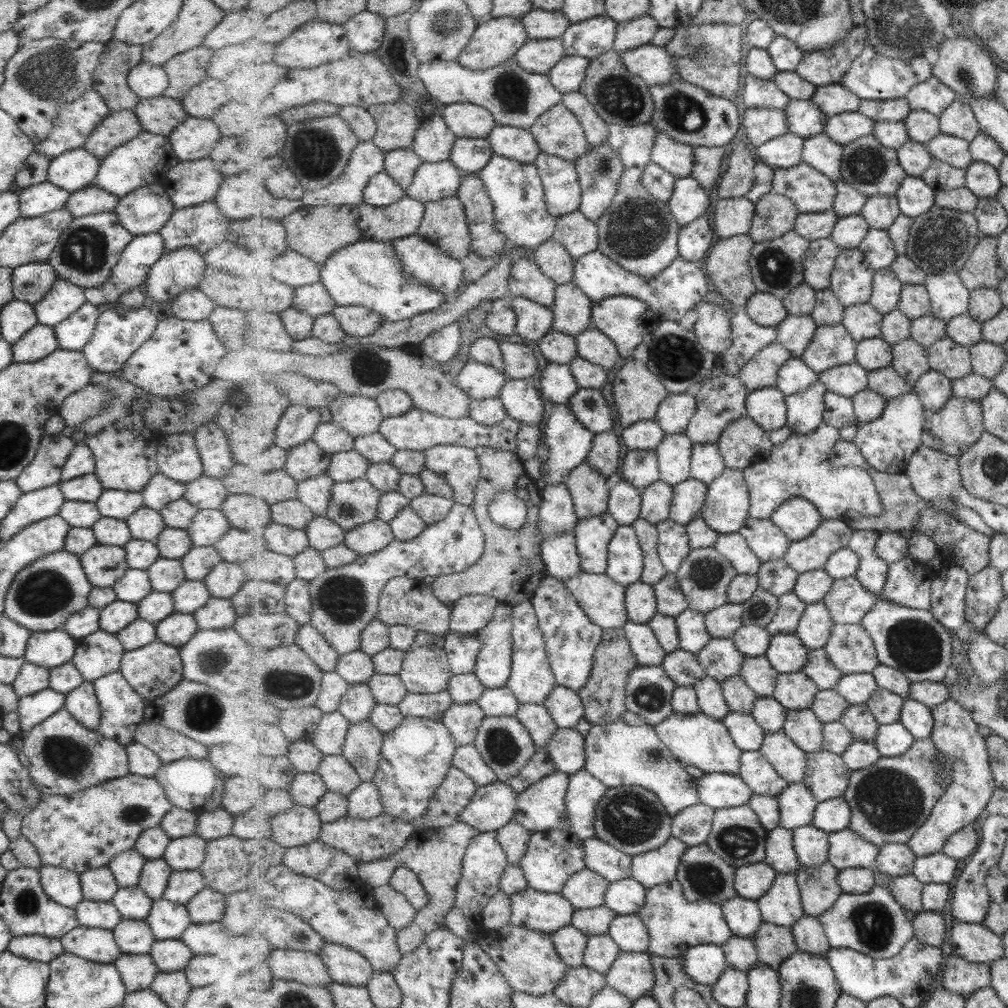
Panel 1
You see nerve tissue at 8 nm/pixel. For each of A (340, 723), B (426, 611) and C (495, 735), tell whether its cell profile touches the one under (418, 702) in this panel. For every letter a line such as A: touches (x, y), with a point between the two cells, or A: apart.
A: apart
B: apart
C: apart

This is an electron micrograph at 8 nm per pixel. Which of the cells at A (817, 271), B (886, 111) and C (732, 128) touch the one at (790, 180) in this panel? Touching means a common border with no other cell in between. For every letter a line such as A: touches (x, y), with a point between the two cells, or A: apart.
A: apart
B: apart
C: apart

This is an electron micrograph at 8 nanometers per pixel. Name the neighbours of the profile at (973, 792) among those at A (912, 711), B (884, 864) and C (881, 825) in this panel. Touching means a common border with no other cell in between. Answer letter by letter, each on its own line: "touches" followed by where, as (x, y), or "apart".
A: touches (933, 722)
B: touches (912, 850)
C: touches (947, 788)

